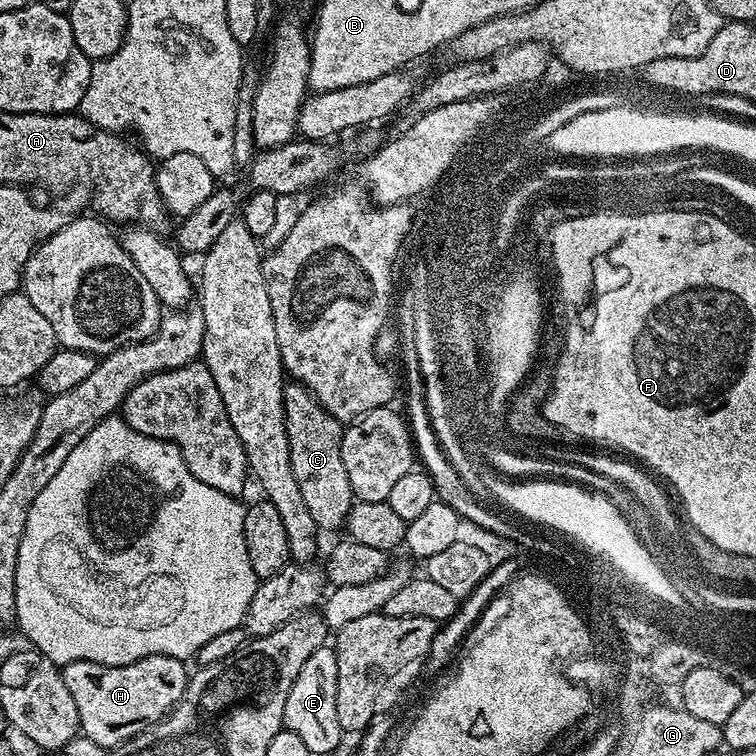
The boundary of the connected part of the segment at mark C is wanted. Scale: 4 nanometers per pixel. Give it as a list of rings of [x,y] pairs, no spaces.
[[[288,382],[284,385],[284,408],[286,434],[289,436],[290,466],[293,467],[298,490],[302,490],[302,499],[314,517],[317,529],[332,532],[335,528],[343,529],[348,522],[348,515],[354,503],[350,478],[346,474],[346,466],[342,462],[342,438],[345,425],[336,420],[326,409],[313,398],[312,391],[303,384]]]

